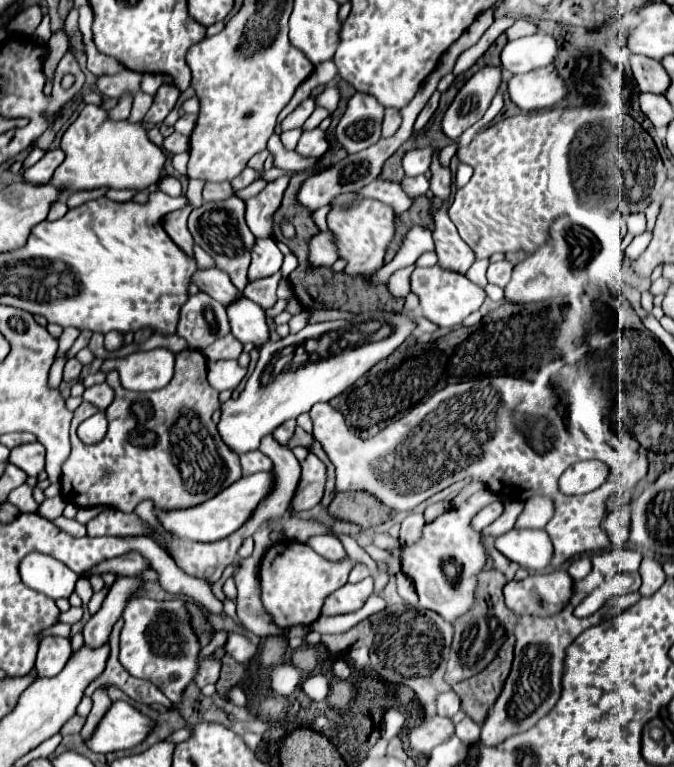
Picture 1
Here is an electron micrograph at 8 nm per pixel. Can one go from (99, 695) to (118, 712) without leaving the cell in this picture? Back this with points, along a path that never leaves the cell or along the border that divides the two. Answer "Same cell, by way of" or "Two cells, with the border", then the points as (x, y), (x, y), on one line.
Two cells, with the border (84, 744), (92, 737), (94, 728), (99, 726), (101, 719), (109, 711), (112, 702)

